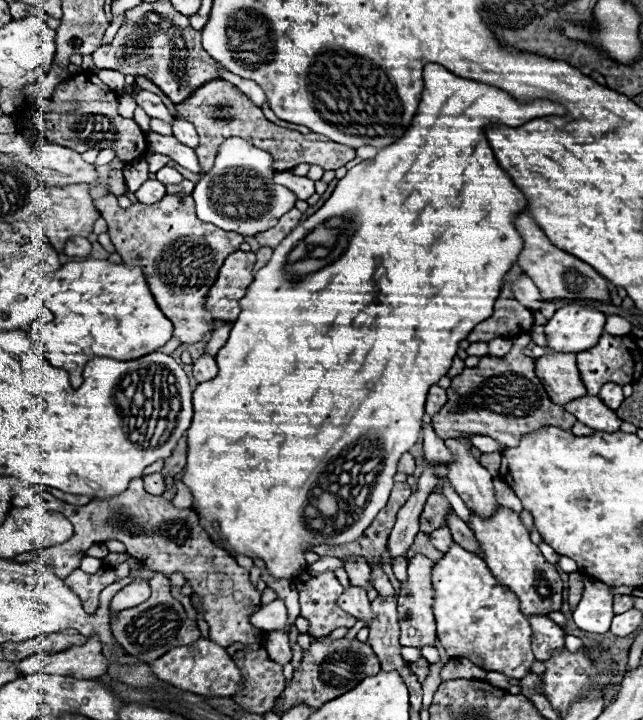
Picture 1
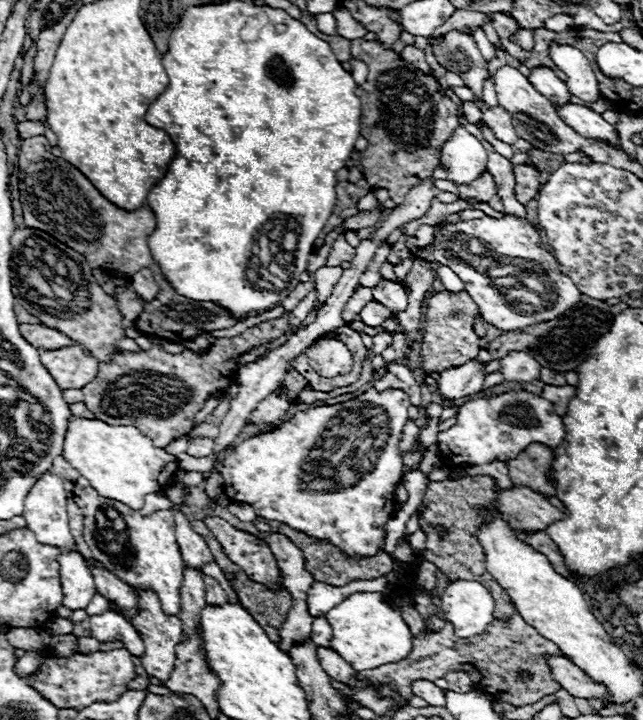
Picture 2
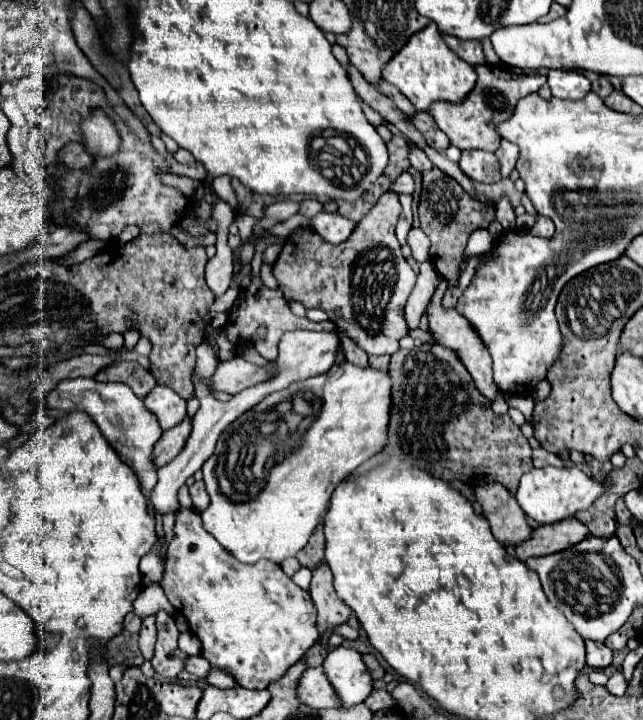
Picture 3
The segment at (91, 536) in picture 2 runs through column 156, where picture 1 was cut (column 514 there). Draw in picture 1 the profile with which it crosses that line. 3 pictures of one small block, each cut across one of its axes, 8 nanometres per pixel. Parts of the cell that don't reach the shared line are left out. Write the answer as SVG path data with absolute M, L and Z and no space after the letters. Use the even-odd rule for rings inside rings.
M498 508L488 520L470 516L470 528L474 530L488 568L496 580L508 588L520 602L520 612L524 616L548 616L562 608L562 580L556 568L542 556L540 548L530 540L530 532L522 524L520 516L508 508Z

